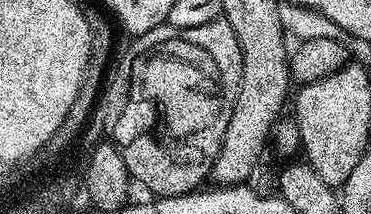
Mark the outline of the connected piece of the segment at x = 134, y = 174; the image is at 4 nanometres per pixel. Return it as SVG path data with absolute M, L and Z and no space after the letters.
M223 16L210 24L187 30L192 62L184 62L183 33L173 33L173 38L164 38L161 42L160 36L160 30L151 30L131 39L132 47L121 56L120 67L111 71L110 81L102 94L102 106L104 102L107 137L120 151L129 175L135 181L137 178L146 189L153 190L153 195L169 198L193 193L205 185L204 177L207 179L211 175L212 165L216 163L226 136L226 124L230 124L230 116L234 112L242 80L243 58L238 36Z

